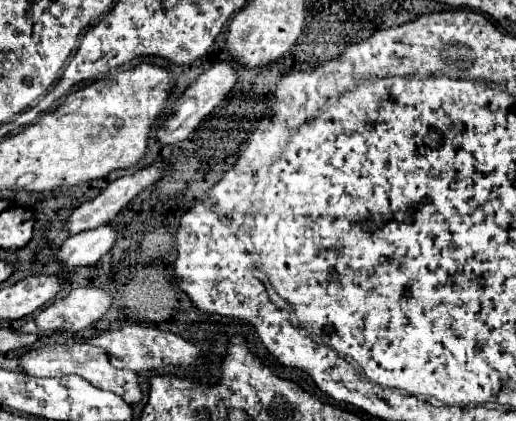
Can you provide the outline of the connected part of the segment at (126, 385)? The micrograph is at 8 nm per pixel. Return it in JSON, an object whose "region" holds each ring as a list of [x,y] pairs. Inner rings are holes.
{"region":[[[64,344],[64,346],[44,346],[38,350],[28,350],[18,358],[18,366],[30,376],[44,376],[44,378],[60,378],[76,374],[90,382],[100,390],[110,390],[122,396],[128,404],[138,404],[144,396],[142,386],[138,382],[138,374],[132,370],[118,370],[110,364],[110,354],[104,348],[96,348],[92,344]]]}

